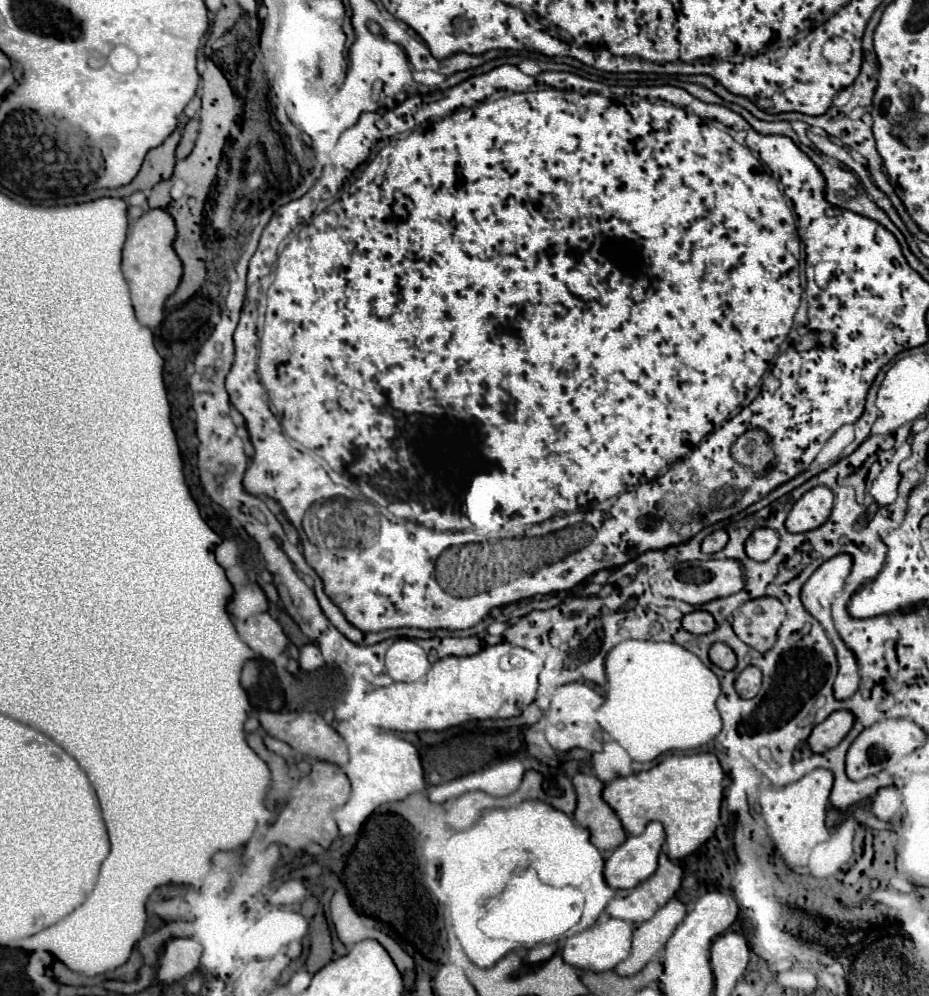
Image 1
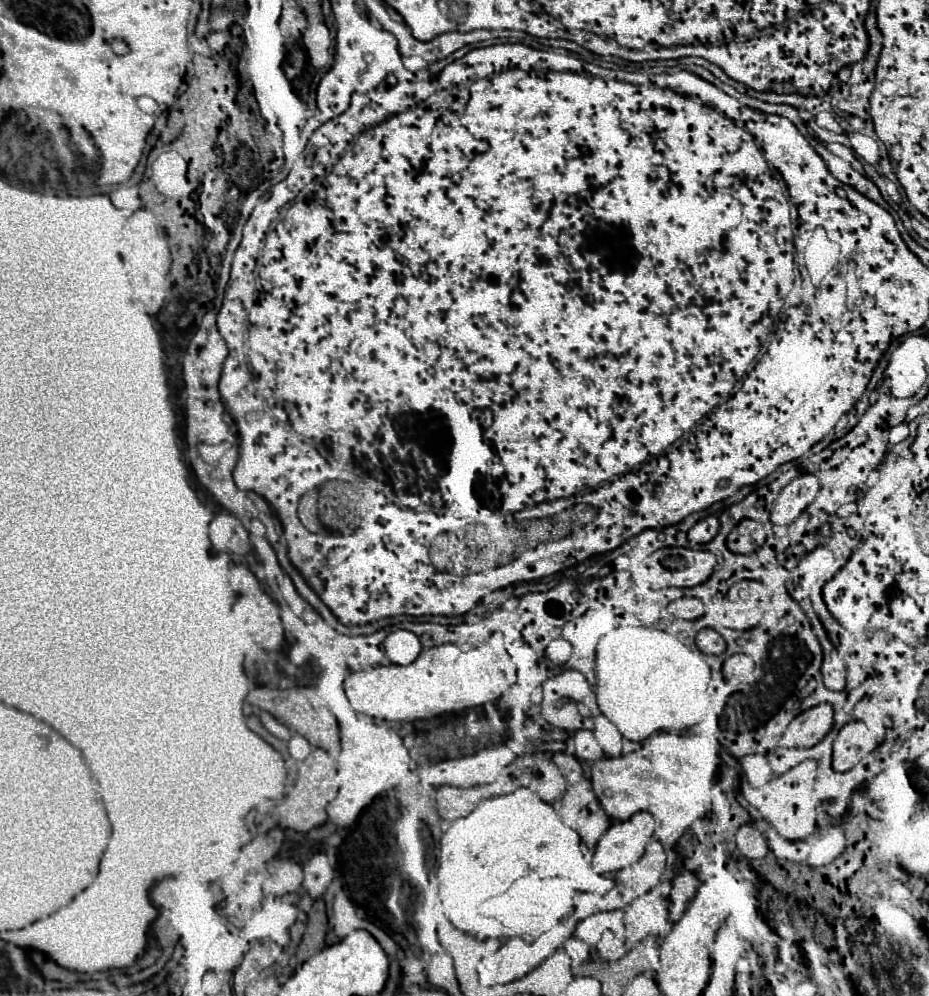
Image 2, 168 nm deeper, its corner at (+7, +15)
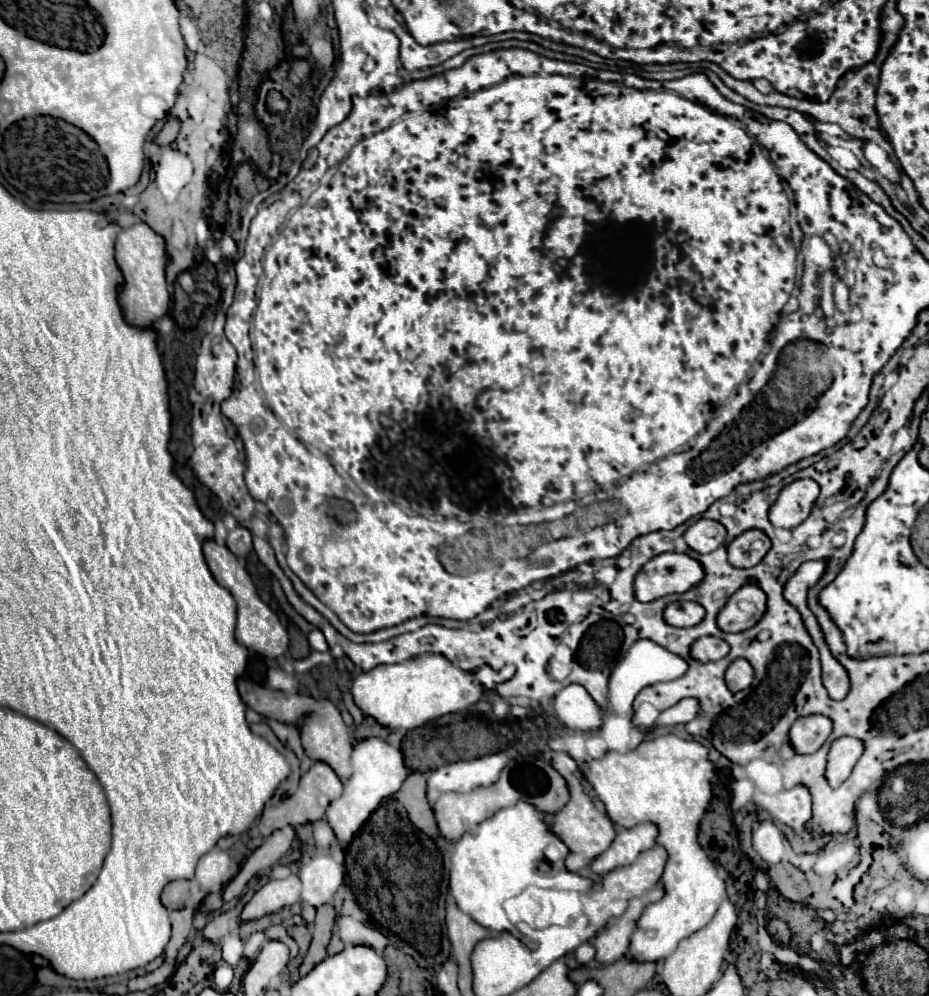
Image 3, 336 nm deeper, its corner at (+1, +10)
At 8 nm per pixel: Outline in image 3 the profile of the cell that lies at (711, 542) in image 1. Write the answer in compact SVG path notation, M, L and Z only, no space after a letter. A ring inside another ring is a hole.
M699 519L695 525L687 529L683 539L697 553L711 553L723 545L727 529L713 519Z

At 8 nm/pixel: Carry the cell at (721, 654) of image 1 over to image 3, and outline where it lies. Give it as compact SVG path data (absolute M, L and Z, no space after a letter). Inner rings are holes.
M701 637L691 647L691 657L697 661L717 661L727 655L729 655L729 645L719 637Z

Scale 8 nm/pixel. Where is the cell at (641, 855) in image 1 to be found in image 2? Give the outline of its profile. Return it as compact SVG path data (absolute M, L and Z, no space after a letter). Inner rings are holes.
M637 812L625 822L615 822L599 840L593 854L593 870L615 874L631 866L645 854L647 842L653 840L655 820L649 812Z

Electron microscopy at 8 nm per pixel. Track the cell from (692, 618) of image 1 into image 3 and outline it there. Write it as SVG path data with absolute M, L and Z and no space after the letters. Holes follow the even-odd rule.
M691 601L671 603L665 609L665 621L675 627L693 627L701 623L703 617L705 617L705 609L699 603L691 603Z

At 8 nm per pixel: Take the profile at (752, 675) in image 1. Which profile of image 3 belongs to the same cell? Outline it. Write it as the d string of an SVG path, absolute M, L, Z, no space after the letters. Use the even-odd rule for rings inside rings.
M735 659L725 673L727 687L731 691L743 691L753 683L753 667L747 659Z

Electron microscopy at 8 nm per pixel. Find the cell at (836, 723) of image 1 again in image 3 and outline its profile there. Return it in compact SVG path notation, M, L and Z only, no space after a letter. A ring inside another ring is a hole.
M807 715L807 717L799 717L793 723L789 731L789 739L797 753L815 753L831 735L831 731L833 731L833 721L829 717Z

